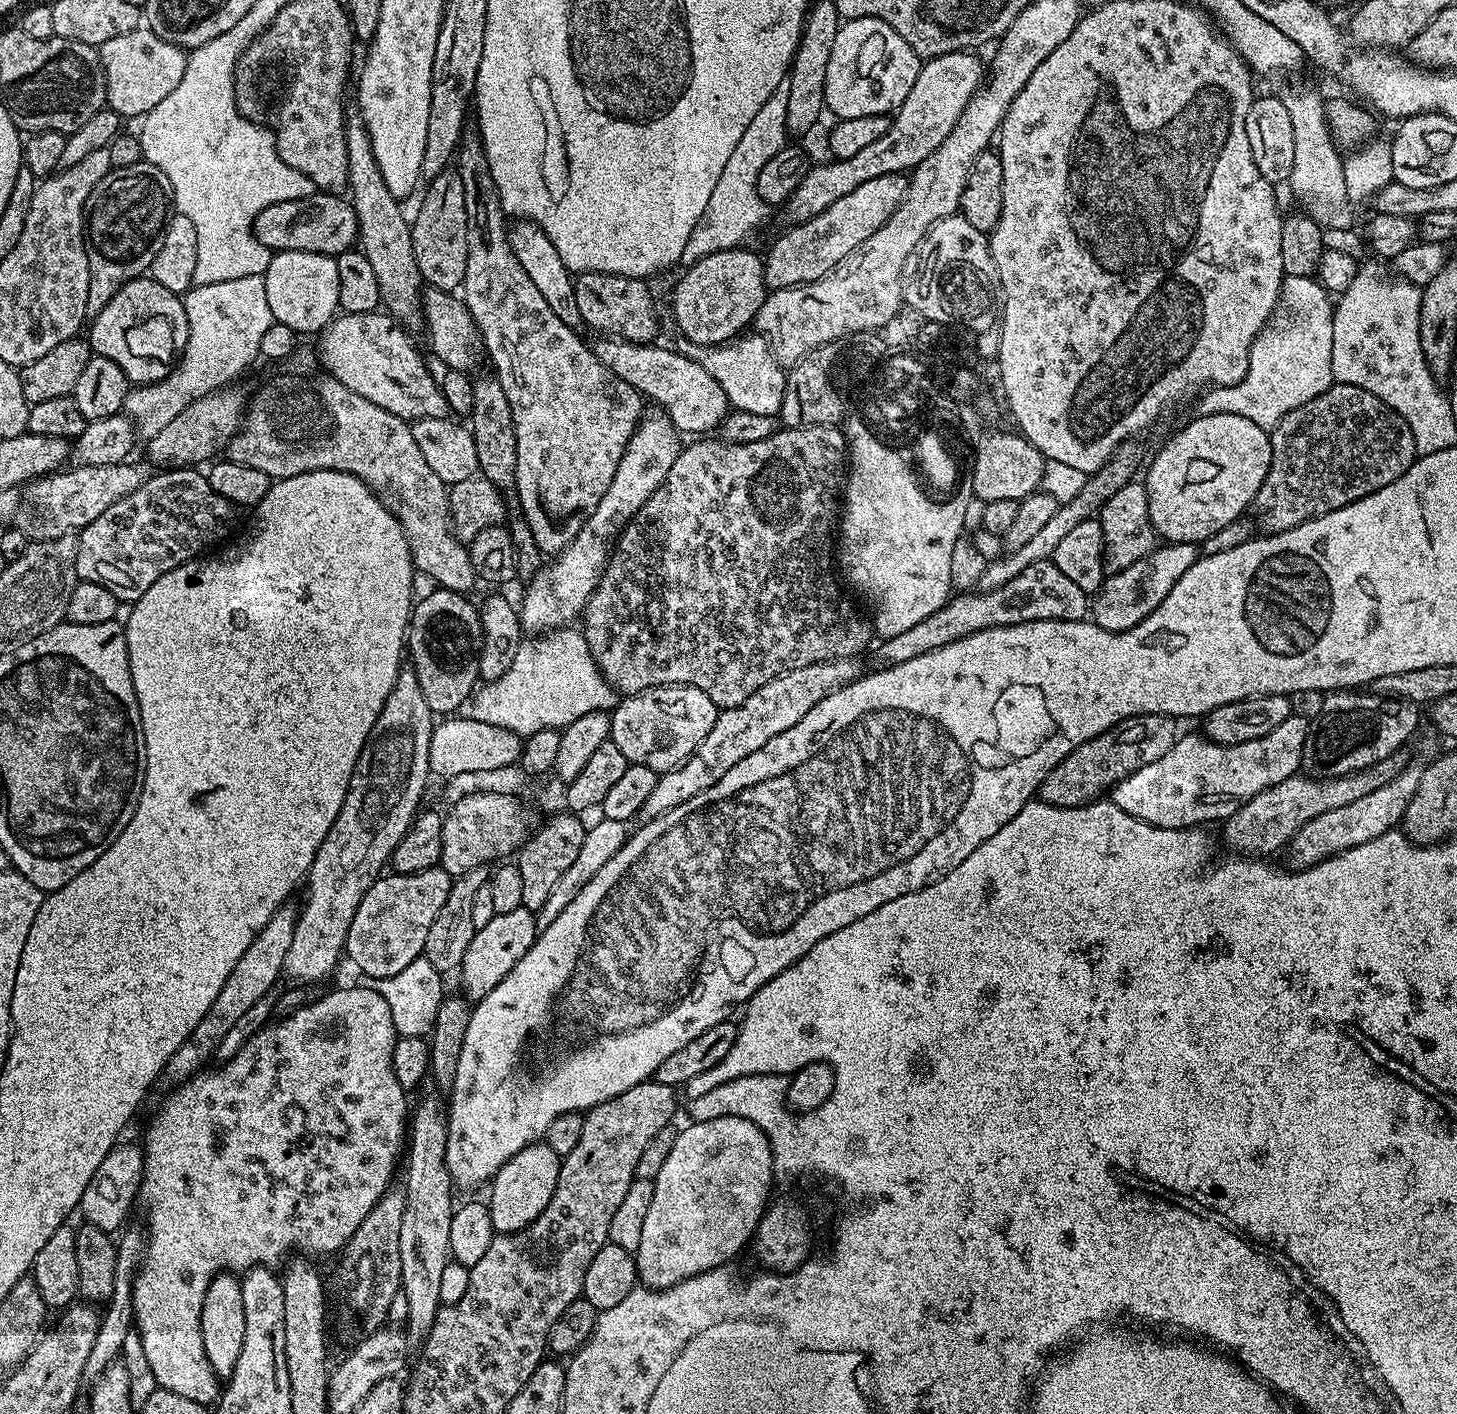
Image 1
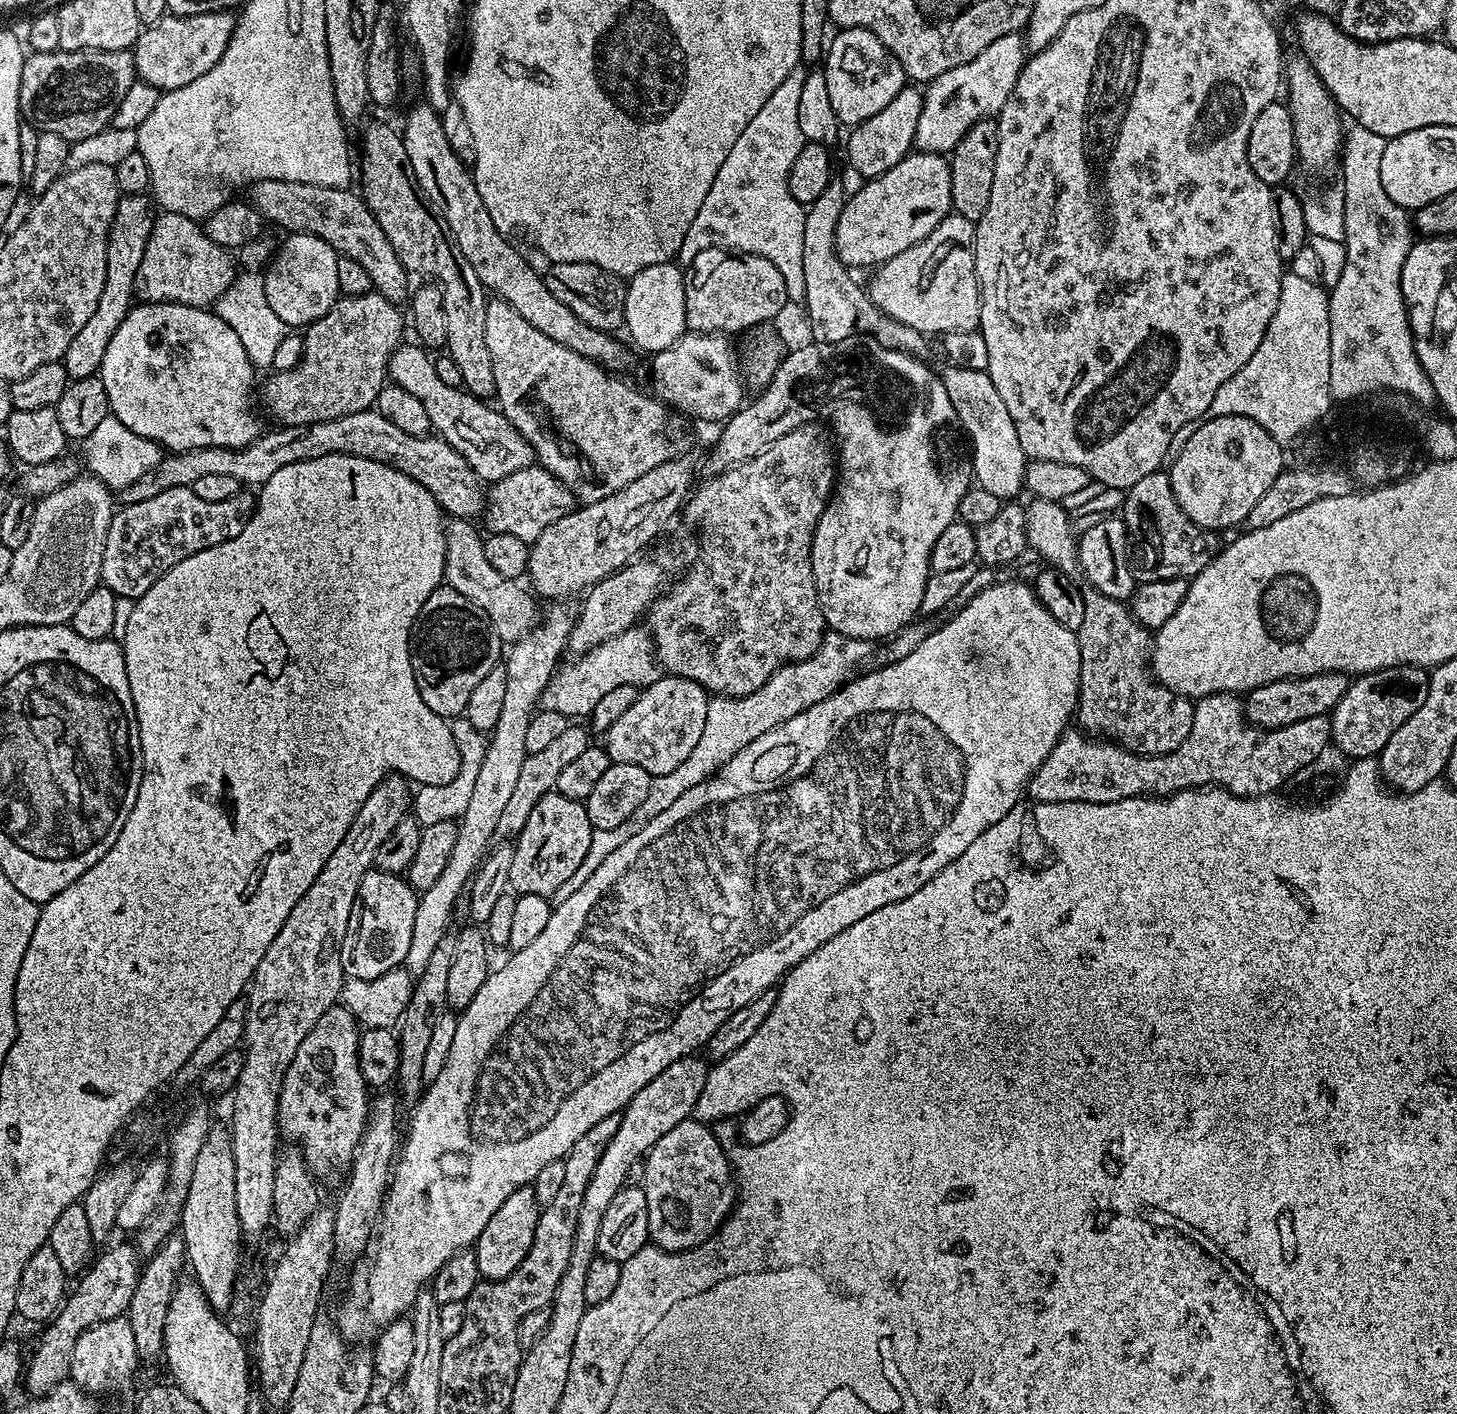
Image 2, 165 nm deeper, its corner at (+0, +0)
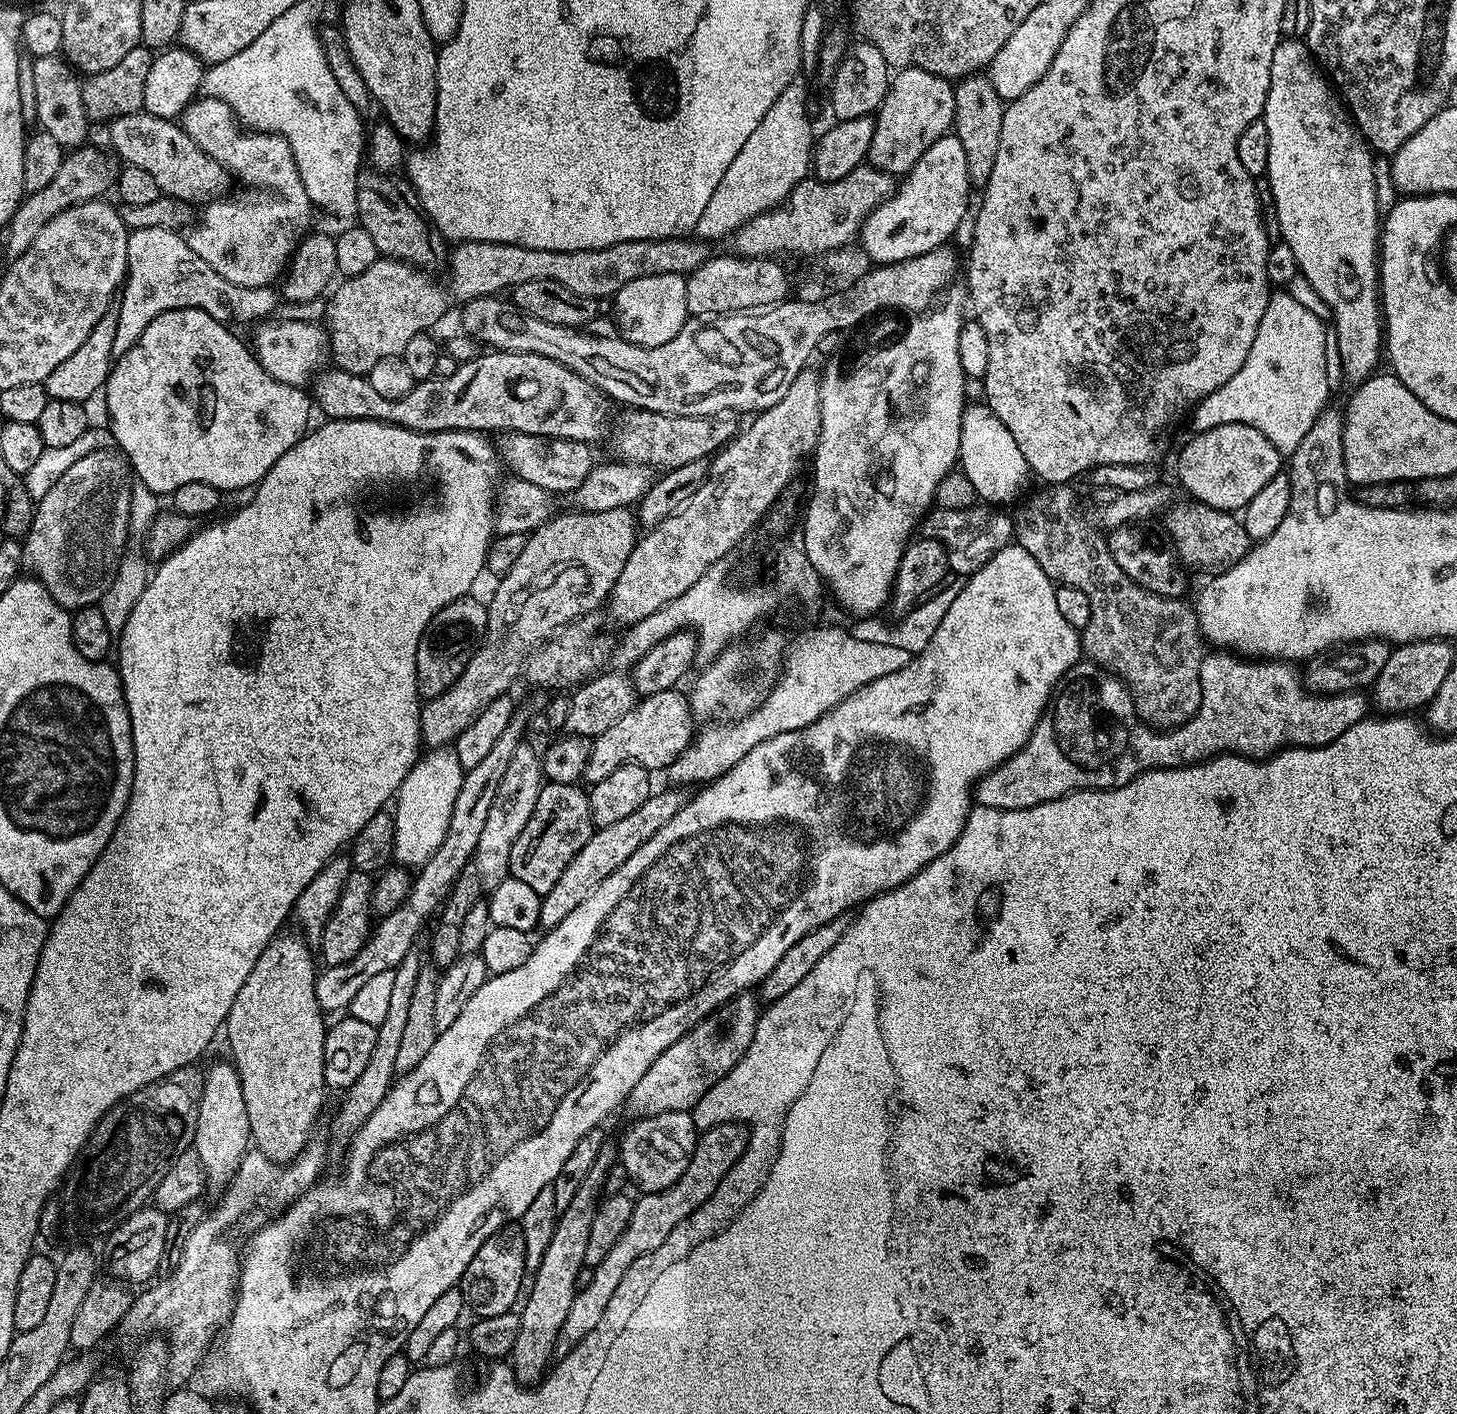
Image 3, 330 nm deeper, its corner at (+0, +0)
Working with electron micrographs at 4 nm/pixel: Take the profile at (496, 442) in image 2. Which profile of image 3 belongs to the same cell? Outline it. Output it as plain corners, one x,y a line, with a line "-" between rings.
506,432
499,437
499,453
503,463
512,470
511,475
517,480
534,482
542,490
553,494
575,492
598,464
596,452
591,443
582,440
563,440
553,436
535,436
521,432

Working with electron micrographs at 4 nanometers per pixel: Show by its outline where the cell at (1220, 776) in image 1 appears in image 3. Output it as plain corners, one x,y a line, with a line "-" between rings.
1212,650
1207,653
1200,667
1200,681
1202,682
1202,702
1193,716
1185,724
1178,725
1177,728
1167,730
1157,730
1151,724
1145,724
1136,715
1136,704
1132,700
1132,694
1124,686
1123,680
1119,676
1108,673
1104,668
1091,662
1078,662
1056,683
1055,693
1044,712
1040,716
1040,721
1034,726
1030,738
1025,744
1014,753
1009,760
1002,762
994,770
990,770
976,781
974,789
974,800
981,808
997,808
998,810
1026,810
1030,806
1038,806
1042,802
1056,800
1060,796
1065,796
1071,792
1082,792
1090,788
1117,788
1126,782
1130,782
1135,776
1140,776
1144,772
1153,772
1155,768
1189,768
1191,764
1203,764
1205,760
1210,760
1214,756
1221,754
1235,754
1246,756
1254,760
1263,760
1269,756
1275,756
1277,752
1285,748
1325,748
1334,738
1342,738
1350,726
1354,726
1359,720
1365,719
1369,715
1370,700
1363,691
1343,692
1333,696
1320,696
1317,692
1309,692
1304,687
1301,673
1296,672
1291,663
1283,660
1261,660
1252,658
1241,658
1227,650

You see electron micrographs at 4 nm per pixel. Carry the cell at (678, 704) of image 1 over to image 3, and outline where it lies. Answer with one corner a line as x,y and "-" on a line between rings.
671,688
670,690
662,690
662,694
643,697
627,714
618,718
618,722
614,722
614,726
610,726
610,730
606,730
602,735
593,739
590,762
586,762
583,779
588,780
589,785
597,784
602,782
602,778
614,774
614,770
618,770
618,766
623,764
637,764
649,770
668,769
693,742
694,728
692,732
692,724
694,725
692,707
688,705
687,695
683,691
680,693
680,690

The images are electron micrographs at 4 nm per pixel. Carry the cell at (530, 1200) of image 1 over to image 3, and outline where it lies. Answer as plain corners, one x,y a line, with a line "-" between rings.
513,1222
498,1229
493,1236
486,1238
486,1242
482,1242
482,1246
478,1246
478,1254
470,1258
470,1266
466,1266
464,1277
461,1278
458,1287
464,1296
465,1305
471,1311
473,1308
477,1317
511,1312
521,1299
522,1289
526,1284
524,1275
528,1271
526,1238
522,1238
519,1223

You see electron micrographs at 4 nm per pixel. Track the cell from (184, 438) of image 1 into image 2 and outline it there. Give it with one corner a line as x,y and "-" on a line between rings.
373,290
361,296
341,295
322,318
307,325
303,333
304,353
298,366
285,372
272,372
264,384
264,408
276,419
275,423
289,428
369,411
384,389
389,359
405,339
406,316
400,311
397,305

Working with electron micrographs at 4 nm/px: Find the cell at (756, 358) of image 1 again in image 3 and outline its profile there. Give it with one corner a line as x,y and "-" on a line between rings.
674,274
647,275
644,278
628,282
614,297
619,328
617,331
620,338
630,341
631,344
649,348
650,346
660,346
665,342
670,342
671,338
676,337
690,315
686,306
685,282
686,278
684,276

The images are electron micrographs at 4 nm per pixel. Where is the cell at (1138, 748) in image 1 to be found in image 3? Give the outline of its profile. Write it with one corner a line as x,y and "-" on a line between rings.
1054,484
1041,489
1014,512
1014,540
1024,547
1034,562
1038,562
1038,566
1042,566
1042,570
1046,570
1053,582
1075,586
1090,598
1090,622
1086,622
1082,630
1083,655
1099,668
1123,680
1136,704
1136,715
1145,724
1151,724
1157,730
1185,724
1202,702
1200,667
1206,655
1206,641
1200,634
1195,607
1191,603
1183,604
1183,599
1174,596
1154,594
1126,578
1122,566
1118,566
1114,554
1110,554
1107,539
1095,527
1087,528
1083,518
1076,513
1076,496
1068,484

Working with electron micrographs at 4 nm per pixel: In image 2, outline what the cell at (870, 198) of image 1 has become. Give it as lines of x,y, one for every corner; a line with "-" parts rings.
913,150
898,166
890,166
886,174
865,179
861,184
864,185
856,193
847,197
836,232
837,256
851,270
867,264
882,265
894,254
910,250
953,211
949,157
939,152

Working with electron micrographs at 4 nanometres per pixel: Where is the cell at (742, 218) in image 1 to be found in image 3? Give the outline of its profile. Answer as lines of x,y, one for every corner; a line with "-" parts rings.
798,74
778,94
778,102
766,110
766,118
758,122
754,134
746,138
746,146
738,150
738,158
728,164
726,174
718,182
718,190
714,190
714,198
706,202
706,208
702,210
702,216
698,218
698,226
694,230
695,235
705,242
713,242
719,236
724,238
731,237
732,233
737,232
743,224
749,224
758,214
769,212
771,208
776,208
787,200
789,194
809,175
812,163
812,150
814,147
814,132
812,136
812,124
808,121
808,88
804,85
805,77

